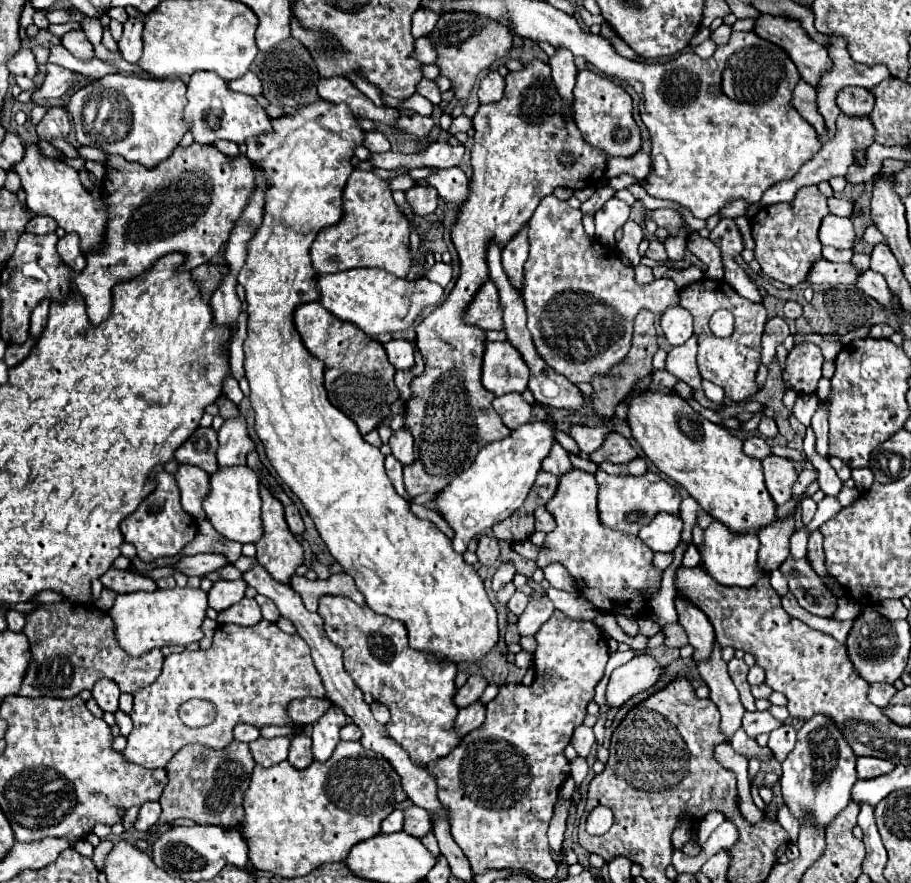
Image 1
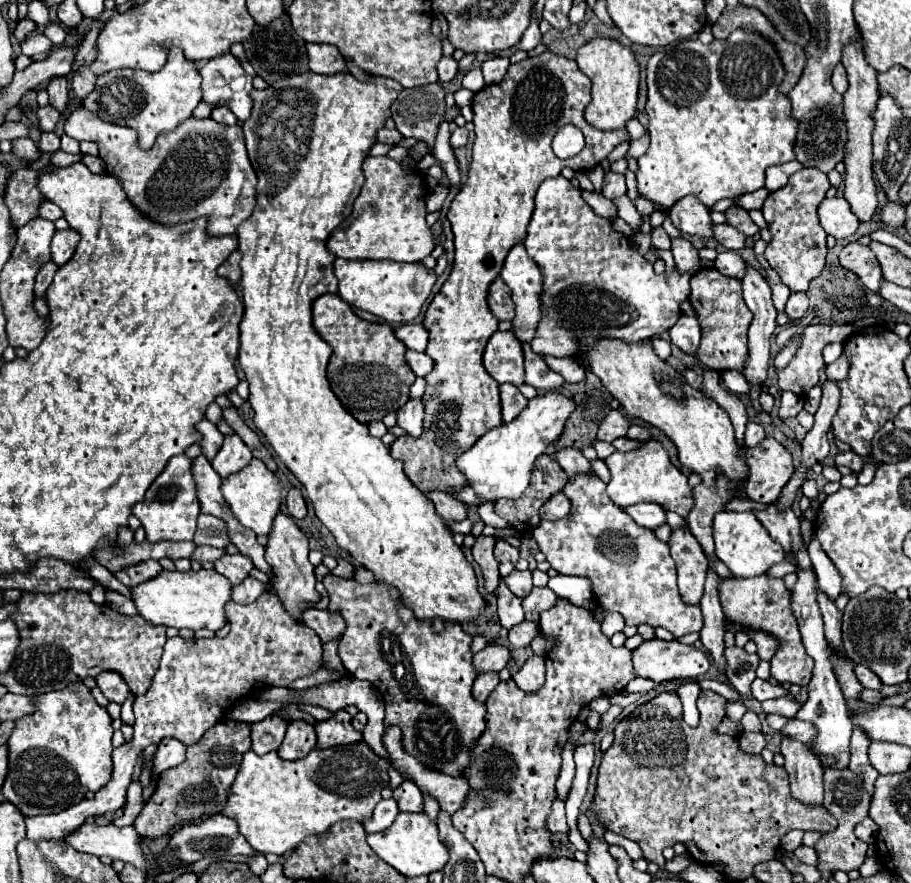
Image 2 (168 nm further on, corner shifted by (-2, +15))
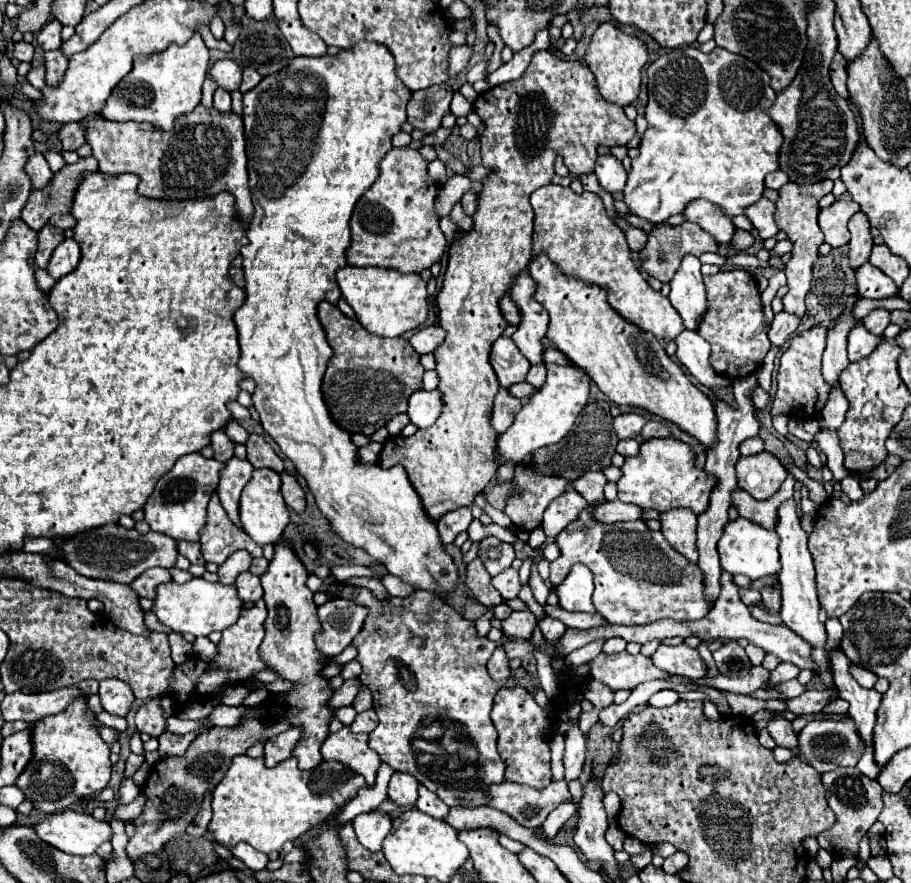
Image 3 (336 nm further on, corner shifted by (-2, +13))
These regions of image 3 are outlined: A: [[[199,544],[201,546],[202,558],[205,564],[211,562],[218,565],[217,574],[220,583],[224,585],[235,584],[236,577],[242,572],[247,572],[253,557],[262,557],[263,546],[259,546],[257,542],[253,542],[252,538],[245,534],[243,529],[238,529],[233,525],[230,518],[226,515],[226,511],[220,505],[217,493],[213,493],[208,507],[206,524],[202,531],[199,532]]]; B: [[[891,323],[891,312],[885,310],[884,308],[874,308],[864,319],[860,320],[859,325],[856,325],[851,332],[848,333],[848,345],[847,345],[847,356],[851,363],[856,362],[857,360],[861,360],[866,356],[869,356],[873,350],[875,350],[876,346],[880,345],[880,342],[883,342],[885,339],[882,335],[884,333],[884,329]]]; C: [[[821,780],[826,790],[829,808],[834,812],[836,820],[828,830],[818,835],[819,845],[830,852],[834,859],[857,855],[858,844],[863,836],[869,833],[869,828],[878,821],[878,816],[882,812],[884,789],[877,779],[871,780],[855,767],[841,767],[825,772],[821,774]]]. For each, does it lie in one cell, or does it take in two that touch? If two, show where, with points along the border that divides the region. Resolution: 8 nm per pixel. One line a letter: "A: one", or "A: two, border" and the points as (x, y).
A: two, border (252, 557), (245, 549), (237, 548), (218, 566)
B: two, border (860, 321), (869, 331), (882, 336)
C: one

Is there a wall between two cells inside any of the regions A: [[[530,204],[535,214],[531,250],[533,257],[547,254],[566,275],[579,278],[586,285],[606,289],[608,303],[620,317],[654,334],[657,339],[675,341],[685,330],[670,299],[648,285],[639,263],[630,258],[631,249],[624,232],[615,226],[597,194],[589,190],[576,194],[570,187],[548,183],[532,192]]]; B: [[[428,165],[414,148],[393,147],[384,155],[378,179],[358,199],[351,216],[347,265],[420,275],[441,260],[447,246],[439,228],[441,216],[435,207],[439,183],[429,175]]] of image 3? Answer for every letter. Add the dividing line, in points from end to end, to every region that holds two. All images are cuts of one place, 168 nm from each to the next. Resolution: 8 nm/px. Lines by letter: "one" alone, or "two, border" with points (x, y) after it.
A: one
B: one

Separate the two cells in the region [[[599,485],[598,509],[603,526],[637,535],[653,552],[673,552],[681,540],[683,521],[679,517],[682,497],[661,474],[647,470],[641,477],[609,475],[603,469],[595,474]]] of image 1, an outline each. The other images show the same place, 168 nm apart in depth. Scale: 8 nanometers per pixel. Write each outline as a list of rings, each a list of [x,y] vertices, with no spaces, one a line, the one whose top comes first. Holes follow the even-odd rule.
[[[597,469],[595,474],[599,485],[598,509],[603,526],[615,531],[637,535],[643,525],[647,525],[656,515],[666,514],[679,516],[679,507],[682,497],[676,487],[669,481],[664,481],[661,474],[647,470],[641,477],[609,475],[603,469]]]
[[[663,512],[643,525],[637,537],[653,552],[673,552],[681,540],[682,526],[681,517]]]

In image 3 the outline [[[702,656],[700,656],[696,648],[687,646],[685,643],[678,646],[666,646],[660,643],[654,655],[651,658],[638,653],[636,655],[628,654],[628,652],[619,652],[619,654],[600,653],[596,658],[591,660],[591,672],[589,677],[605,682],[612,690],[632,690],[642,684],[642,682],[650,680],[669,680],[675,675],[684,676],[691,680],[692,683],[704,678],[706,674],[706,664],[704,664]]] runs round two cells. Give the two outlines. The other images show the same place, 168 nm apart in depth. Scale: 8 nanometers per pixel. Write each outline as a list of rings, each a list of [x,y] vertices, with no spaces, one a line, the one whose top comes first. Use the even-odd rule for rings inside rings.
[[[660,643],[651,659],[656,667],[674,676],[684,676],[692,683],[707,676],[707,667],[702,656],[696,648],[685,643],[678,646],[666,646]]]
[[[600,653],[591,660],[589,677],[605,682],[612,690],[632,690],[650,680],[669,680],[674,675],[656,667],[651,658],[638,653]]]

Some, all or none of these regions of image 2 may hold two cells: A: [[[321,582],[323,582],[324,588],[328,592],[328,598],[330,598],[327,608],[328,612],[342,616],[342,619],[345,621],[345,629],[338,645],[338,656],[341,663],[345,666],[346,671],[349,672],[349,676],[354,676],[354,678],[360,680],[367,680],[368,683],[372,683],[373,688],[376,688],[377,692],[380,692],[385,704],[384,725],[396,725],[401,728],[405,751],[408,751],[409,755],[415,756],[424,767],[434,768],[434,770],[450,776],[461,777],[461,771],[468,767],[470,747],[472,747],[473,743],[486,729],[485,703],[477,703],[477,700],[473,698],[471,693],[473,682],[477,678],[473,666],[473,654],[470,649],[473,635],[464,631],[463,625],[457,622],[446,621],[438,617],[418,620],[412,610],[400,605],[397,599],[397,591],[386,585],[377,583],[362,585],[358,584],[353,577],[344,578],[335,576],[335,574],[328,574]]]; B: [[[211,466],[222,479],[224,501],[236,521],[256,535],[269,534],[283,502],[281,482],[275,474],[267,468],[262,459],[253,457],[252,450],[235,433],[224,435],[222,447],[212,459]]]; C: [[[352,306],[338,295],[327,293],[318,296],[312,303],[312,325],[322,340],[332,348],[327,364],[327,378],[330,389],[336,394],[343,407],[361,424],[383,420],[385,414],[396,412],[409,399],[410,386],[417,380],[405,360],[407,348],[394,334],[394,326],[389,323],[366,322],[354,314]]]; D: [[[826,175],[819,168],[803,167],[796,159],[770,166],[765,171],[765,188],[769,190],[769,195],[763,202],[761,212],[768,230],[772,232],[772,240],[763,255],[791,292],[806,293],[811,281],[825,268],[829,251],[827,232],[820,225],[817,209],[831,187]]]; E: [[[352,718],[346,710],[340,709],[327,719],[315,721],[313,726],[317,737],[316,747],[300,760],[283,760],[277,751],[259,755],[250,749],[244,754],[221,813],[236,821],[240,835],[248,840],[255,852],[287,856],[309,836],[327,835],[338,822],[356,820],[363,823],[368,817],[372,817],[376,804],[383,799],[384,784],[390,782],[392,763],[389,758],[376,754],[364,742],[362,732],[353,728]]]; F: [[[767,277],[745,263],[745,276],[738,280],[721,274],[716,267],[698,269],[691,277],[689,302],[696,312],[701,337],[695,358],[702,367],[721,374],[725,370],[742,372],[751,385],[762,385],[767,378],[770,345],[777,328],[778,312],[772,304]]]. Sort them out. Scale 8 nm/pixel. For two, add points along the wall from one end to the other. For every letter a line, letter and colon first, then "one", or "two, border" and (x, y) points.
A: one
B: two, border (253, 457), (245, 466), (237, 471), (233, 471), (222, 479)
C: one
D: two, border (802, 167), (782, 187), (769, 193)
E: two, border (362, 739), (358, 742), (339, 744), (327, 748), (316, 747)
F: two, border (741, 280), (742, 299), (752, 314), (746, 332), (748, 357), (743, 373)

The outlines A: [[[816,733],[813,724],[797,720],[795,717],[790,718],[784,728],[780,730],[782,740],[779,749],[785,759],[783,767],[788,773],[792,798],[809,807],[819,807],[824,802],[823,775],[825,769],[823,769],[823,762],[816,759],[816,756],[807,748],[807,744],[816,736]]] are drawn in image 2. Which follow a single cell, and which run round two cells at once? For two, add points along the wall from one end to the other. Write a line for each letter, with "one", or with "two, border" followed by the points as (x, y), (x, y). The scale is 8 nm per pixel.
A: two, border (782, 737), (790, 736), (802, 741), (806, 745)

